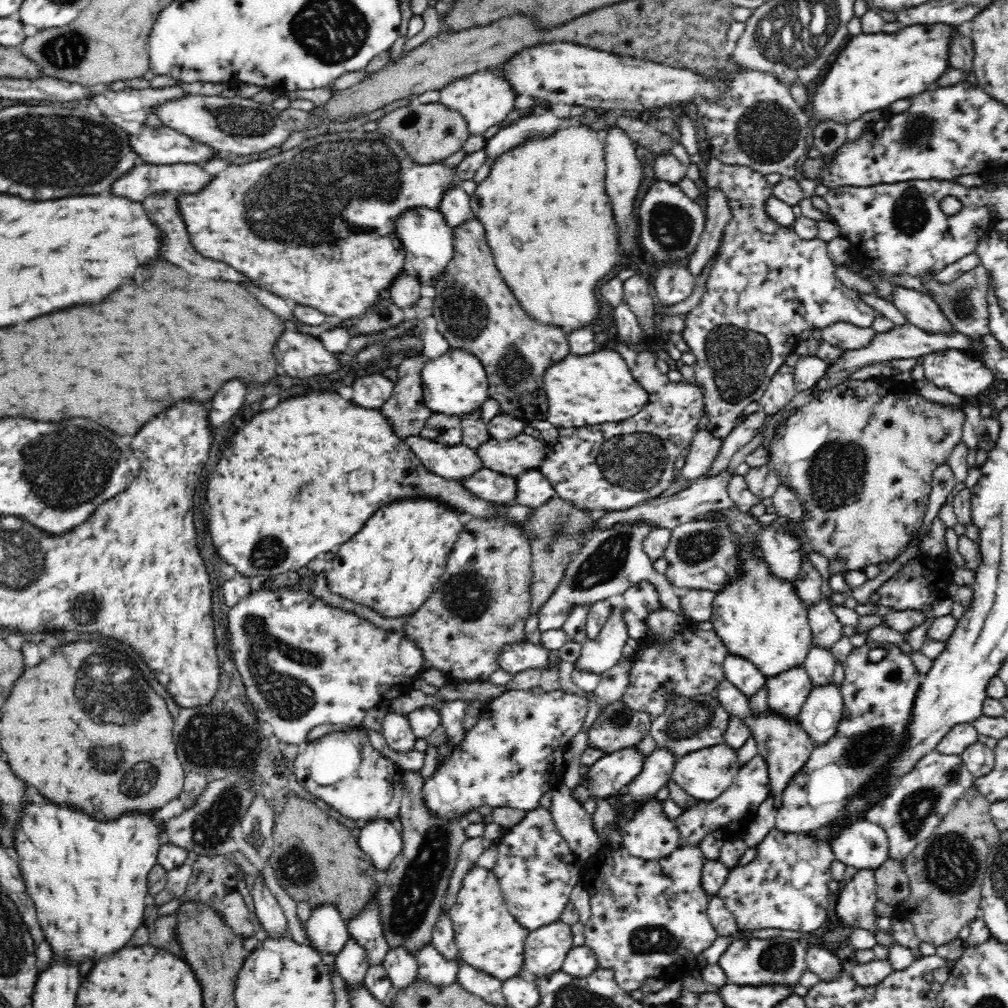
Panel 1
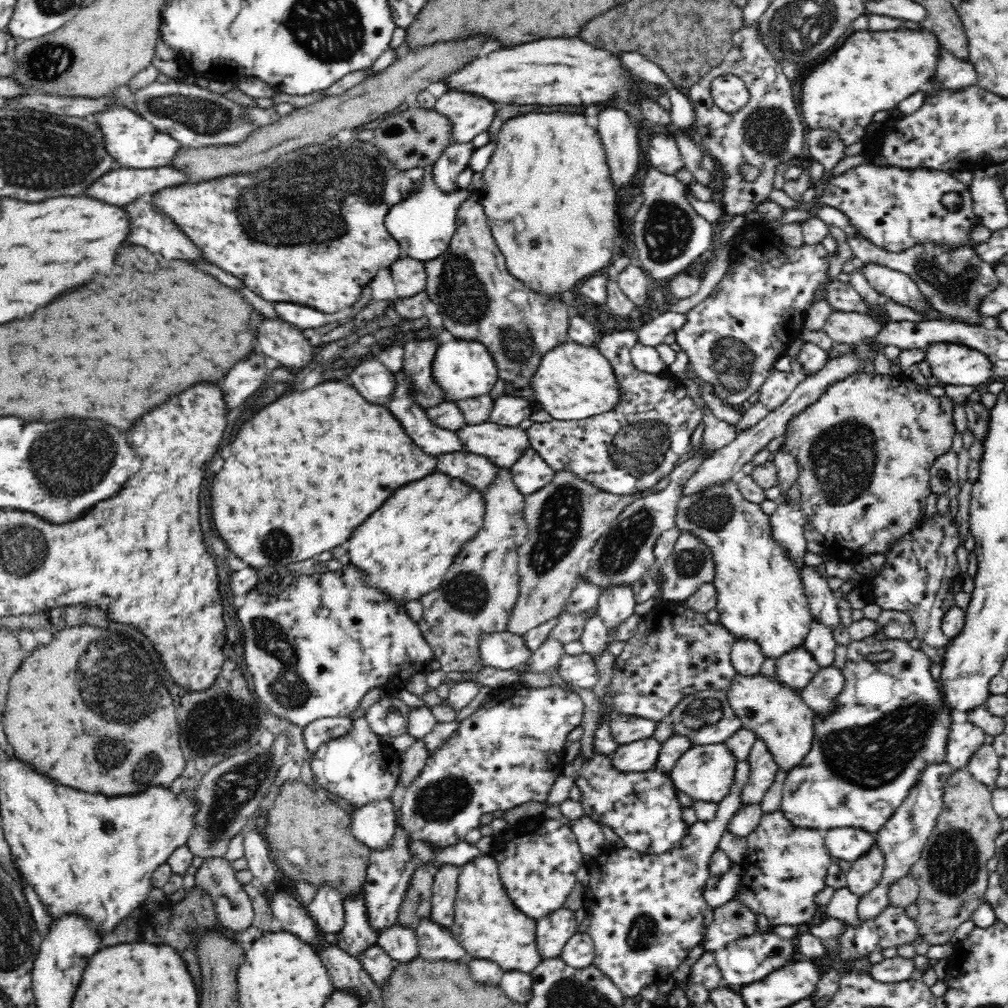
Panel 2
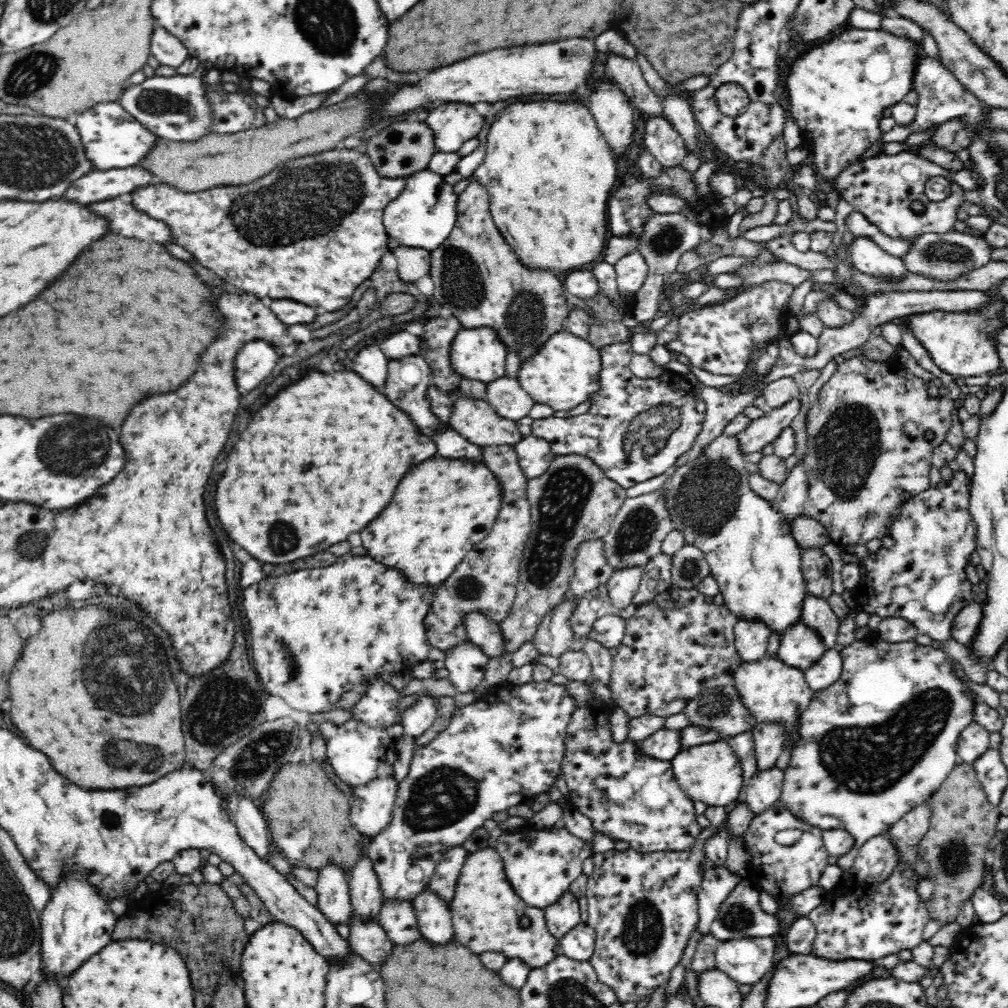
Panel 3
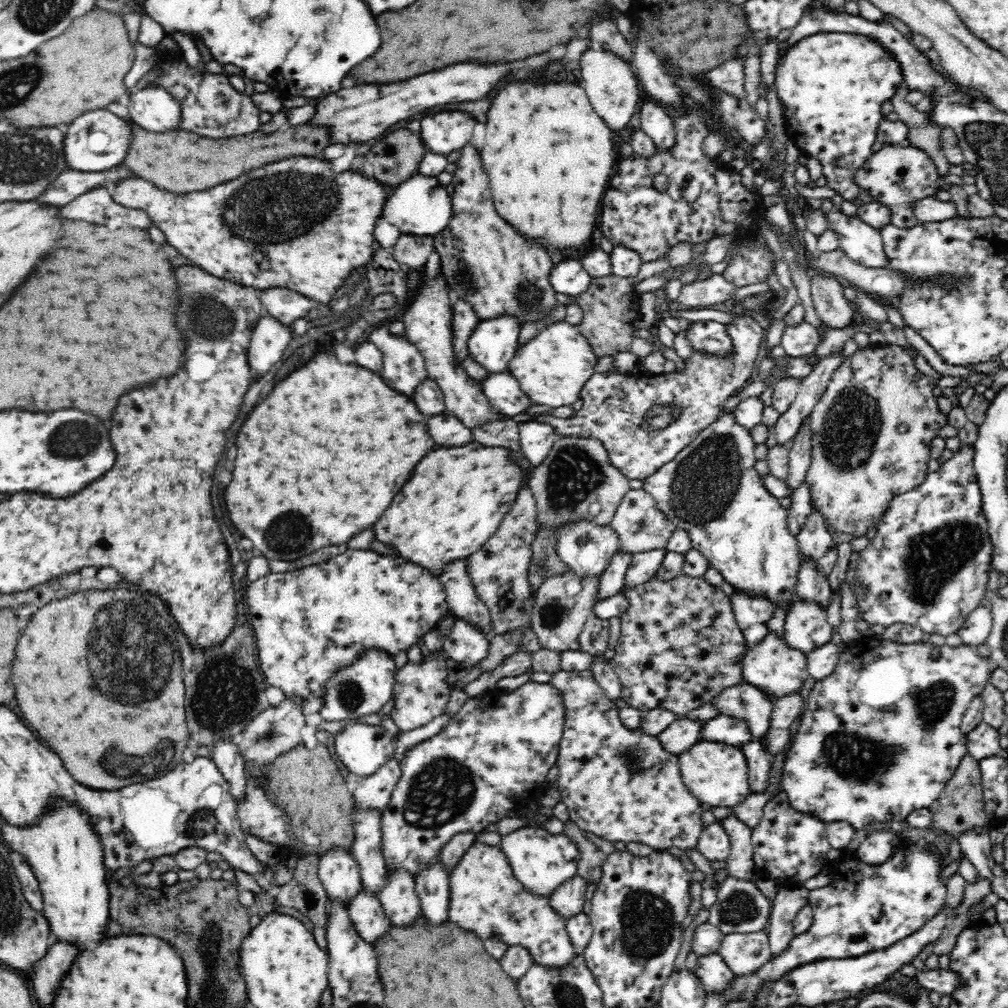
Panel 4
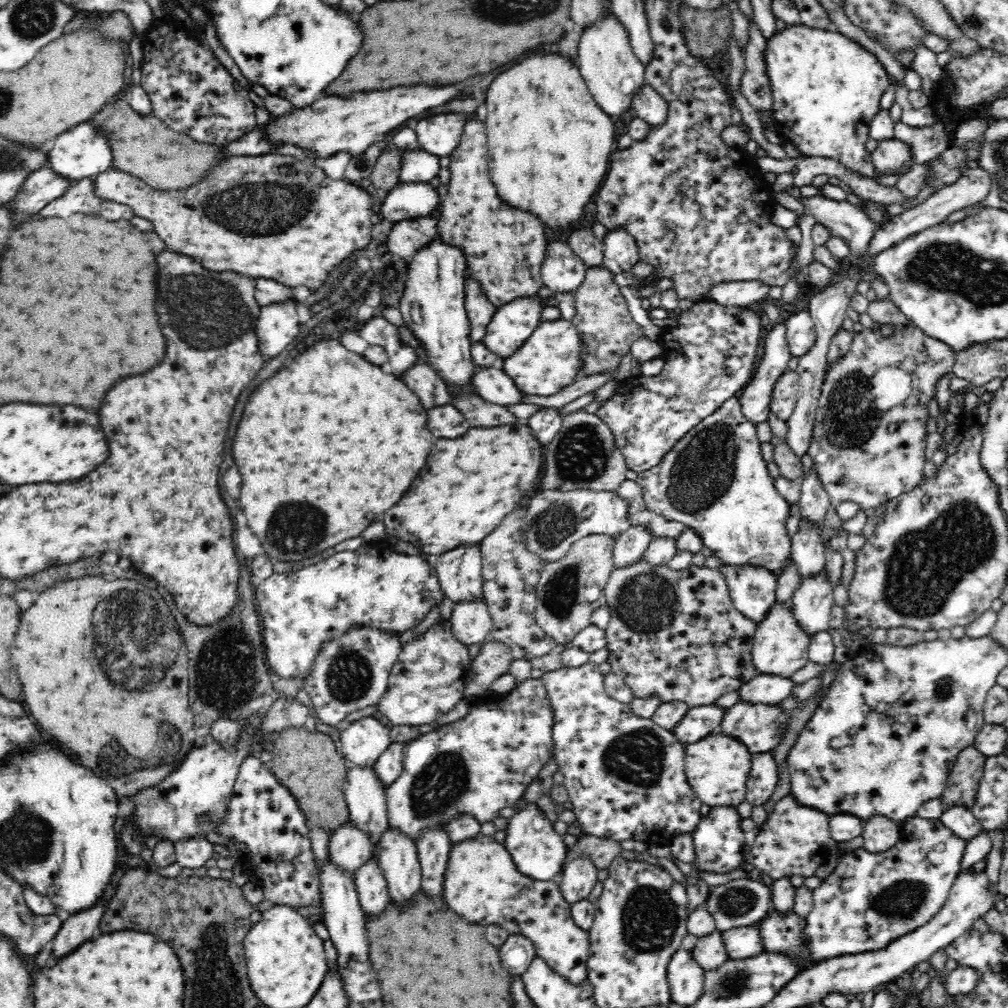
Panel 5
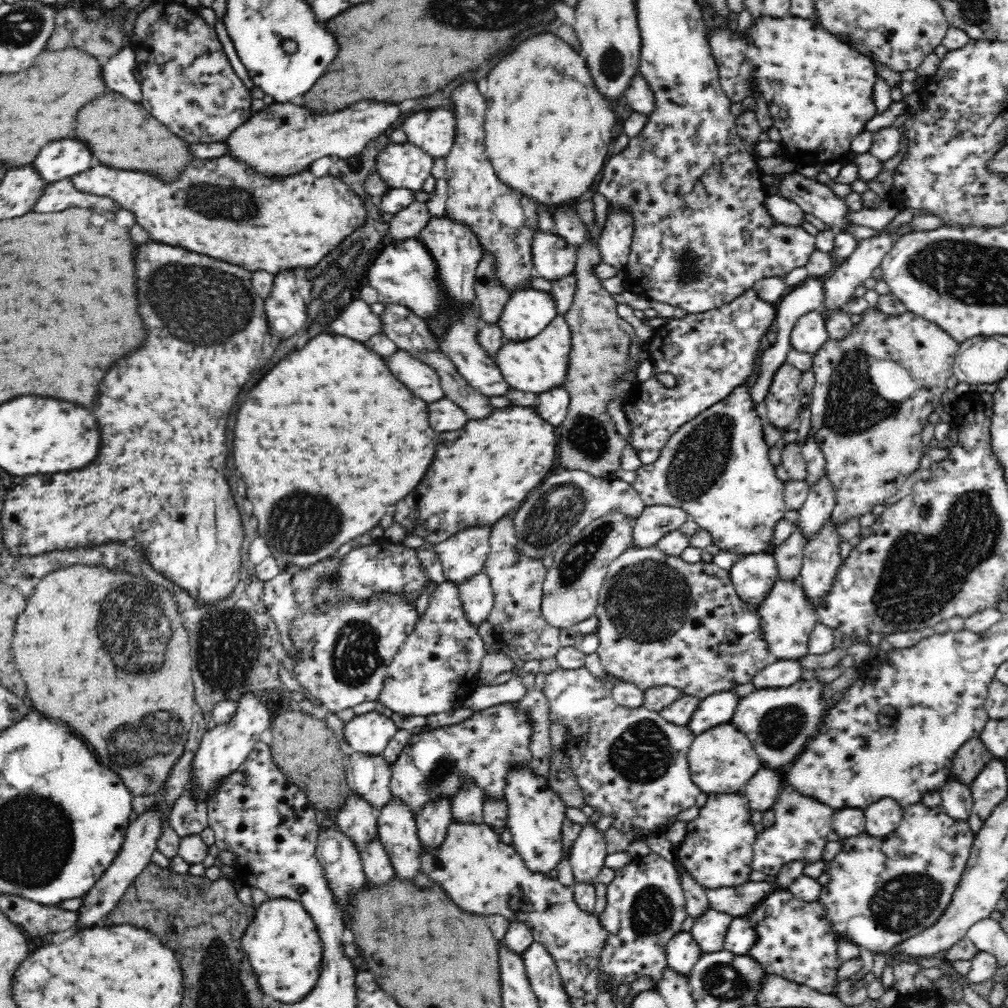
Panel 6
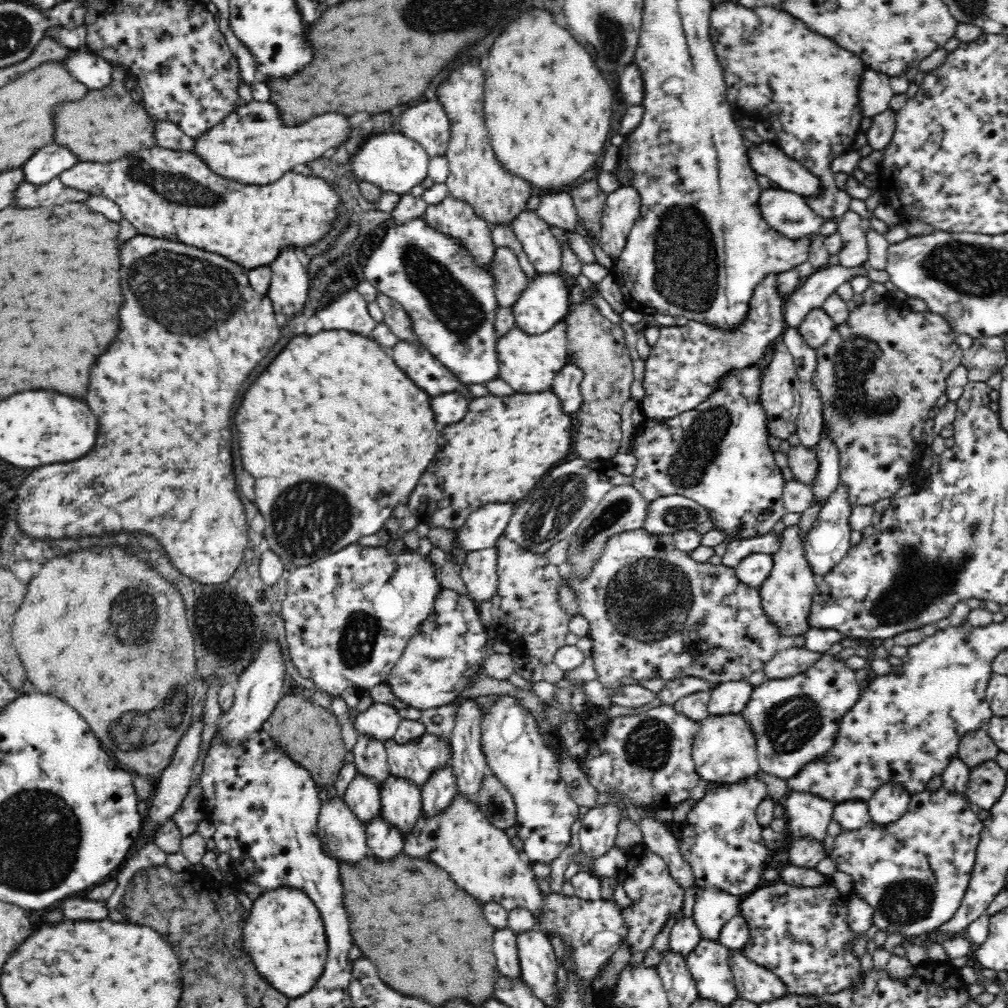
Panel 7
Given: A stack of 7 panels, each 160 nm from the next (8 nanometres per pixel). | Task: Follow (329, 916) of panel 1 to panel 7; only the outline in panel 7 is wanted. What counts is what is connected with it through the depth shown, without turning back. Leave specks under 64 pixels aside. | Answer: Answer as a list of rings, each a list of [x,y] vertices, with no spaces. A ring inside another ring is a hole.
[[[358,775],[349,783],[343,800],[356,816],[358,821],[365,826],[380,815],[381,808],[381,788],[374,781],[370,781],[364,775]]]

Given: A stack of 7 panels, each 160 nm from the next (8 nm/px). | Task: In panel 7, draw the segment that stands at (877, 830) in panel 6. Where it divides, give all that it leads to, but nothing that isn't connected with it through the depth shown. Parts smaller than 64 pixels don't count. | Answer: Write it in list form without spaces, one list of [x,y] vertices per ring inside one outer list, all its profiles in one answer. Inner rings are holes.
[[[888,783],[880,786],[866,804],[874,824],[887,825],[906,814],[910,800],[909,792],[903,790],[900,785]]]

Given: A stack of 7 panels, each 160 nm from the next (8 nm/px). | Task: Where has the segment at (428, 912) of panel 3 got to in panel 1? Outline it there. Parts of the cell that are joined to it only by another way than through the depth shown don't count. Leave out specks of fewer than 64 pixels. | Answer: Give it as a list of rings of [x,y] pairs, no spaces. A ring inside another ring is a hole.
[[[432,944],[422,947],[415,957],[419,966],[416,980],[440,989],[457,981],[458,964],[462,963],[461,959],[444,959]]]

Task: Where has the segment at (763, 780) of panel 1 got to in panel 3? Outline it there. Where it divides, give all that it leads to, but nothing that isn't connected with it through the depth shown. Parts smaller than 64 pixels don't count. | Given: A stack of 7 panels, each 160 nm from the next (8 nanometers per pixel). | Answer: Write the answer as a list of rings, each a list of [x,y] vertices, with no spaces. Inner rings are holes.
[[[757,724],[753,729],[754,756],[756,757],[756,776],[775,766],[783,753],[785,740],[783,728],[777,724]]]

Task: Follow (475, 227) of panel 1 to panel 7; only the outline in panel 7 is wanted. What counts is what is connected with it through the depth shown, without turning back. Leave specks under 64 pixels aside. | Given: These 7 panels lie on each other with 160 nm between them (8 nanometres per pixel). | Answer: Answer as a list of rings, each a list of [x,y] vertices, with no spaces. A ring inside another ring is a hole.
[[[468,60],[456,72],[452,72],[440,86],[438,98],[450,119],[450,138],[445,152],[448,161],[446,185],[449,195],[459,202],[466,202],[476,216],[490,226],[505,225],[511,230],[511,222],[522,212],[528,211],[528,202],[535,189],[522,178],[506,171],[494,156],[490,145],[484,114],[484,74],[476,60]]]

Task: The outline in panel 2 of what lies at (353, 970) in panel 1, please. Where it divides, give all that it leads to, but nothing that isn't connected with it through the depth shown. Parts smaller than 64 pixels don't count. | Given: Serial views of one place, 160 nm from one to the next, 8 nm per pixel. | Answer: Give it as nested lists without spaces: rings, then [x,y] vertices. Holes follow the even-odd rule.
[[[360,893],[357,897],[348,897],[345,900],[345,923],[342,927],[338,947],[342,951],[350,954],[350,957],[358,959],[365,950],[377,944],[377,933],[366,917],[366,905],[364,905],[364,894]]]

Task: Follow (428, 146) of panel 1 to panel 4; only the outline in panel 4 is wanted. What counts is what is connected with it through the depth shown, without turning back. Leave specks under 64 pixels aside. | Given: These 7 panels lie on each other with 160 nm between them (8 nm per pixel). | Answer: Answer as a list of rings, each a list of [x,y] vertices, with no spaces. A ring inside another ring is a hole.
[[[404,127],[378,140],[365,158],[372,165],[374,179],[395,187],[418,173],[420,161],[427,150],[420,133]]]

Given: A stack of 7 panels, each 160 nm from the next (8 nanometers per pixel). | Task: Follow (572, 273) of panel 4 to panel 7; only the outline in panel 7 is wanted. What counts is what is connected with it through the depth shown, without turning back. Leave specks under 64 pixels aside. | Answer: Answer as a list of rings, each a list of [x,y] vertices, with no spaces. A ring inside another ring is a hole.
[[[522,212],[511,222],[511,230],[533,264],[537,273],[559,273],[562,264],[562,244],[552,235],[549,224],[535,212]]]

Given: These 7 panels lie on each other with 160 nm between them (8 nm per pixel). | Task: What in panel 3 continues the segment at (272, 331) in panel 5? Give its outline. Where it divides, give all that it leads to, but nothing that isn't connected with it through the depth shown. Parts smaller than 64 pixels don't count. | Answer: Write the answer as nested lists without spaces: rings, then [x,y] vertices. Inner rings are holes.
[[[264,340],[248,342],[236,356],[236,386],[240,394],[246,394],[254,390],[258,384],[262,384],[264,378],[270,376],[278,362],[277,349]]]

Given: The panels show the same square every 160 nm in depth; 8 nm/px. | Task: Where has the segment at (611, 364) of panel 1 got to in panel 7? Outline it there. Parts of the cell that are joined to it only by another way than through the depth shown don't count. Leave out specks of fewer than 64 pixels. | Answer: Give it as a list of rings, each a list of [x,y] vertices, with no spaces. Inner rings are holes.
[[[566,323],[555,324],[544,334],[529,335],[518,327],[512,328],[497,339],[500,378],[507,382],[516,393],[541,393],[551,388],[557,372],[562,370],[569,356]]]

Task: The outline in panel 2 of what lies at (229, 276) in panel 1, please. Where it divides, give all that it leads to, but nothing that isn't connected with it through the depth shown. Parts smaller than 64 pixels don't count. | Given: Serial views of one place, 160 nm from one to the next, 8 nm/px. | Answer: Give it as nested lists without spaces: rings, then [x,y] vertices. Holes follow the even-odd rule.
[[[136,200],[126,206],[130,218],[132,218],[132,232],[130,232],[130,242],[138,246],[146,246],[150,252],[160,252],[168,260],[180,260],[186,262],[208,263],[203,258],[202,251],[196,247],[190,238],[186,237],[184,231],[174,222],[174,219],[166,216],[158,210],[154,210],[152,200]]]

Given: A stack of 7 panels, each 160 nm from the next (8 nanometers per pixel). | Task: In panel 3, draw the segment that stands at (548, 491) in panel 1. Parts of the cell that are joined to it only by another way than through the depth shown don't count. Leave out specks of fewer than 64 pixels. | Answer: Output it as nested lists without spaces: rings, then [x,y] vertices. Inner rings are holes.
[[[533,434],[518,442],[515,446],[515,452],[518,465],[520,465],[520,469],[528,481],[541,477],[549,469],[550,463],[555,458],[552,455],[550,444],[534,437]]]

